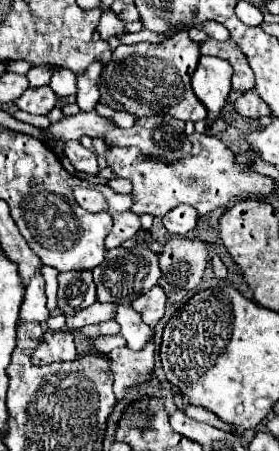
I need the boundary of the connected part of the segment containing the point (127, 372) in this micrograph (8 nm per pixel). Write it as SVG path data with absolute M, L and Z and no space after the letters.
M153 339L147 341L145 347L139 349L139 351L131 351L125 345L125 347L113 349L109 353L111 371L115 375L113 391L115 391L117 399L123 397L123 391L129 385L143 383L143 381L147 381L151 377L151 373L153 373L153 353L155 353Z

